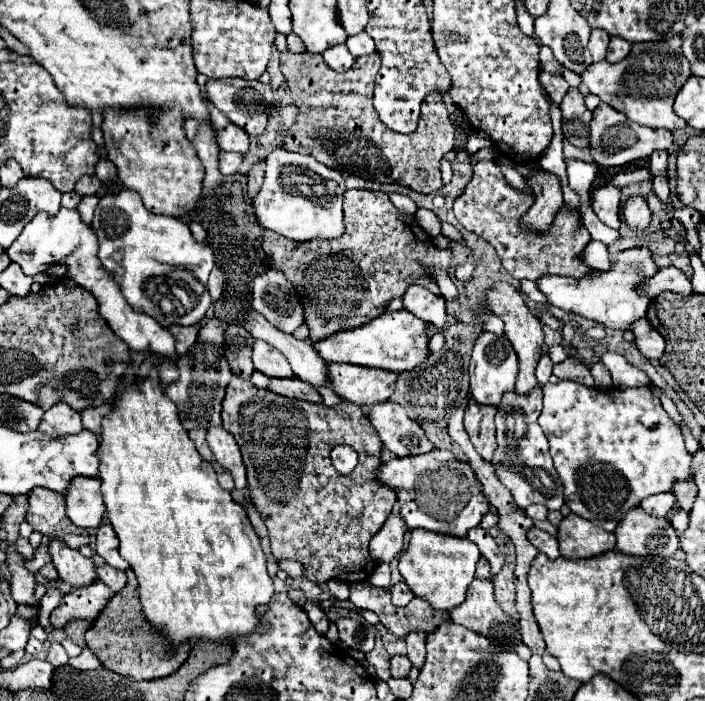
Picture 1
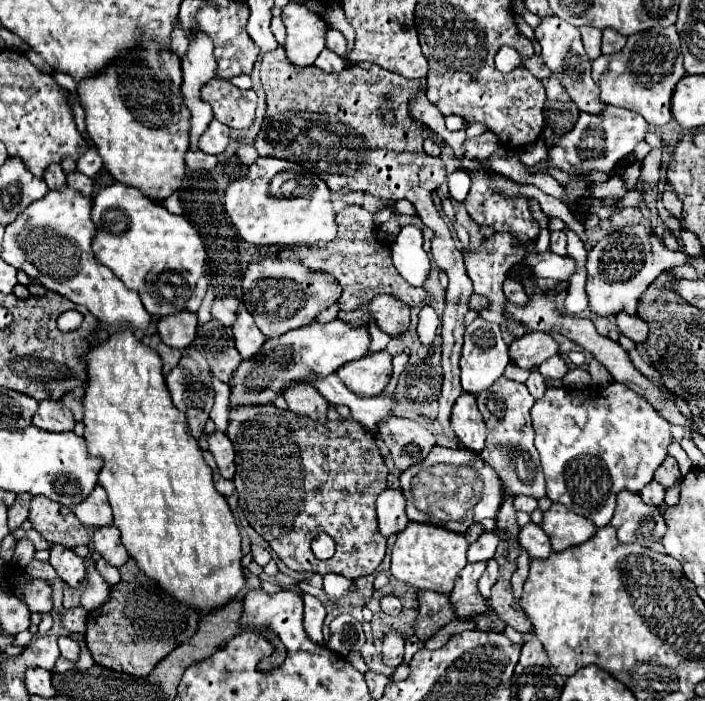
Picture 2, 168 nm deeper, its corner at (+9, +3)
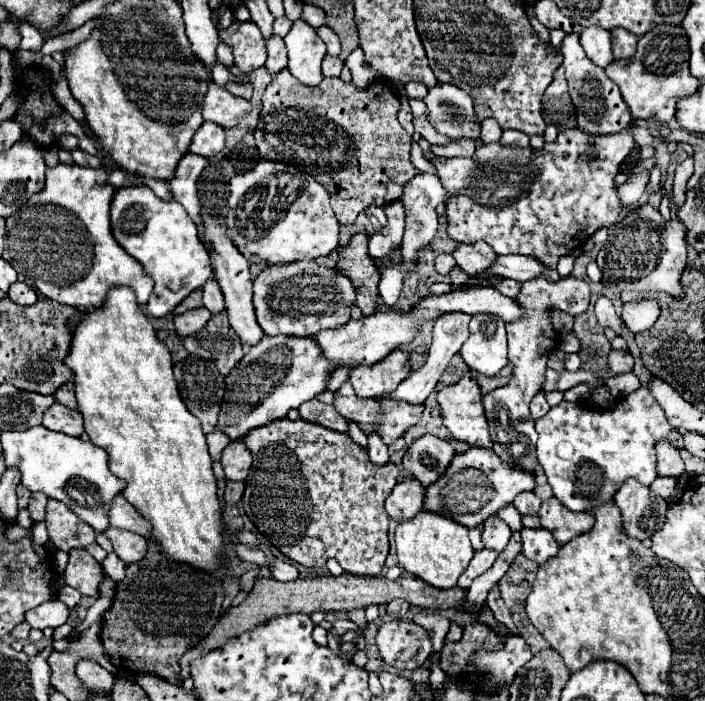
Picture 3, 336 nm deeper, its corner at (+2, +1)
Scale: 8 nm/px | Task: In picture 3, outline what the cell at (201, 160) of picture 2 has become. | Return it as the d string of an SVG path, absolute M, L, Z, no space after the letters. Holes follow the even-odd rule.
M186 153L182 157L182 161L178 161L178 167L174 171L174 177L168 183L170 195L174 201L178 201L180 205L184 205L184 209L188 211L188 215L192 217L192 221L196 223L196 227L200 227L200 209L201 204L198 197L196 182L202 169L206 167L206 159Z

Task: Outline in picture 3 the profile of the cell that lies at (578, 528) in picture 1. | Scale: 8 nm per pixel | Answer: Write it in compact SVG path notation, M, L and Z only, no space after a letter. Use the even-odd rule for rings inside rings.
M554 497L548 501L542 501L538 519L544 529L552 531L558 545L572 541L572 537L586 533L594 525L592 513L572 513L562 503L558 503Z

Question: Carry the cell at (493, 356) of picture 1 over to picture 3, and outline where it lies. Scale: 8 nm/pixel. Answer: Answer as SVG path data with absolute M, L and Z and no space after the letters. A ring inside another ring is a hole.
M492 313L472 315L470 337L460 351L464 363L482 375L496 375L506 363L504 321Z

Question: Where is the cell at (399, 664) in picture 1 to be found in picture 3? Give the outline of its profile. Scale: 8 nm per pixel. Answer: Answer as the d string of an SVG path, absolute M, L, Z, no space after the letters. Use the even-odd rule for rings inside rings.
M388 621L378 629L376 647L384 663L396 669L418 669L432 653L432 641L426 629L414 621Z

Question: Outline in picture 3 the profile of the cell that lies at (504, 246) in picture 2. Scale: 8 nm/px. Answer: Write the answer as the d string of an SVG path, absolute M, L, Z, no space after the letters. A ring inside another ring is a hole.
M478 241L472 245L458 245L452 257L456 259L456 265L462 271L466 271L468 275L478 275L490 267L490 263L496 259L496 253L492 251L490 245Z

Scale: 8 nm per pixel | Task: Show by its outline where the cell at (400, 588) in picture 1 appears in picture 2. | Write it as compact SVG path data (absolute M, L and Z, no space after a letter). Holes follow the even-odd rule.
M385 595L381 599L381 609L385 613L389 613L389 615L399 615L399 611L401 611L401 599L395 597L395 595Z

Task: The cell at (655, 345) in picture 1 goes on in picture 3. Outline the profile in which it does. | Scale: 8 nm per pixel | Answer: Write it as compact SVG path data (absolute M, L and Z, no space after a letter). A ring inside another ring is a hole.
M656 299L624 303L622 307L622 321L632 333L642 333L650 329L660 315L660 305Z

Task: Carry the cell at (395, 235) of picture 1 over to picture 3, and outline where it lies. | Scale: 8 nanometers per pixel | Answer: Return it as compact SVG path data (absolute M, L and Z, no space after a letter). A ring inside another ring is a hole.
M358 233L352 237L350 245L346 249L338 247L340 263L338 269L344 271L350 279L356 279L356 307L362 309L364 315L370 315L376 311L374 301L378 295L378 281L380 273L374 265L374 259L368 255L368 239L364 233Z

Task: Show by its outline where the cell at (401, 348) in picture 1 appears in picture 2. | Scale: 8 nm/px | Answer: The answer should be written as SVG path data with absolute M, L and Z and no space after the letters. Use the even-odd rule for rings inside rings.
M333 319L329 323L311 323L307 327L287 331L281 337L267 339L263 351L253 359L243 361L239 369L233 373L233 379L229 381L231 385L229 407L271 403L275 395L279 395L289 381L307 381L311 373L317 373L321 377L329 375L337 371L341 365L369 355L369 345L371 345L371 335L365 325L351 327L341 319Z

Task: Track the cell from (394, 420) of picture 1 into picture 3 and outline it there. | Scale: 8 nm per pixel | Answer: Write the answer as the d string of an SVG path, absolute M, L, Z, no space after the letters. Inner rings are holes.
M424 435L410 445L402 465L424 487L430 487L430 483L436 483L442 477L442 473L448 469L452 459L454 455L448 441L436 435Z

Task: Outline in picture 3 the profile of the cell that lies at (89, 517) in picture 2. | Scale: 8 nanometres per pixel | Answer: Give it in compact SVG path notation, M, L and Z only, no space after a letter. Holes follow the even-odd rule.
M118 495L112 503L110 525L118 527L118 529L132 531L132 533L138 533L146 539L150 537L150 523L138 511L134 511L134 507L122 495Z

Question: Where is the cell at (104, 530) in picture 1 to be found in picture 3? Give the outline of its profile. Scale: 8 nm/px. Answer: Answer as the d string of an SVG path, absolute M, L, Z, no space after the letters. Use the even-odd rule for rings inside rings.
M108 527L106 529L108 539L114 545L114 553L128 565L128 563L136 563L146 555L146 545L148 541L142 535L130 533L130 531L122 531L118 527Z

